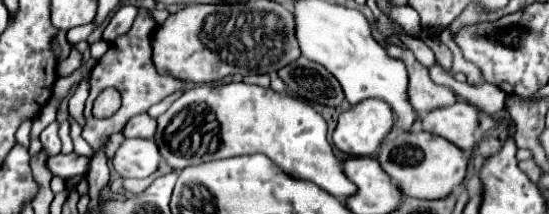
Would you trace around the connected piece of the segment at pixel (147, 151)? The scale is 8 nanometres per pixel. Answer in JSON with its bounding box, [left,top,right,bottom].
[113,138,161,178]

